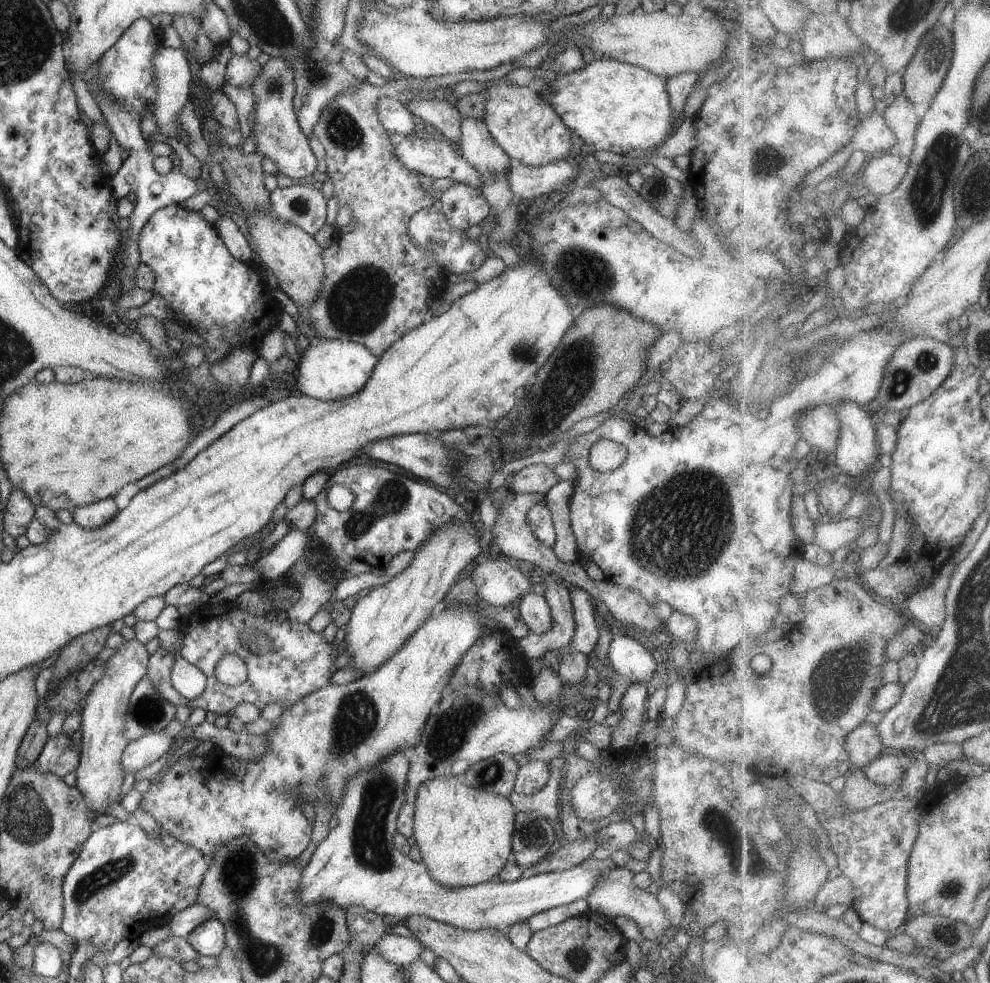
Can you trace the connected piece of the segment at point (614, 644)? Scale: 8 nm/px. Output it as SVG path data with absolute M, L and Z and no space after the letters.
M620 631L615 632L608 649L608 660L613 670L630 684L636 682L651 686L656 661L638 641L620 634Z

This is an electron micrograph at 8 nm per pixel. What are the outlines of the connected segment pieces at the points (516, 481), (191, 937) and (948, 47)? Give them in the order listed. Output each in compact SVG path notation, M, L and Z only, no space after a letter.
M536 463L515 472L510 478L506 478L504 484L513 493L546 494L552 486L561 481L556 471L558 471L557 468L553 469L546 463Z
M212 918L197 926L185 939L199 955L217 956L226 945L225 929L218 918Z
M938 23L934 30L926 35L916 58L904 72L904 94L914 104L917 102L918 104L922 104L922 102L933 104L953 66L955 48L955 32L944 24Z

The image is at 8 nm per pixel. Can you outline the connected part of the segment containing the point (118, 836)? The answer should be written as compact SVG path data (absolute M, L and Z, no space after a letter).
M119 821L95 828L84 841L76 862L62 881L63 919L59 929L66 934L74 948L77 949L81 944L94 944L98 954L102 955L108 955L124 938L139 942L146 930L168 924L174 914L197 902L209 861L199 850L180 841L169 847L154 840L132 821Z

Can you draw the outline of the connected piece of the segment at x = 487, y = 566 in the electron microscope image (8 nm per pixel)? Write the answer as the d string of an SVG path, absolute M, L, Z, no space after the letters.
M486 556L481 559L471 580L484 602L507 609L513 608L526 593L536 590L530 587L515 563L502 556Z

